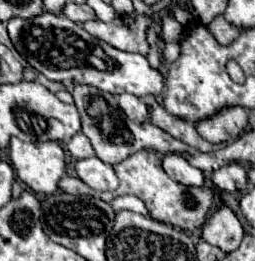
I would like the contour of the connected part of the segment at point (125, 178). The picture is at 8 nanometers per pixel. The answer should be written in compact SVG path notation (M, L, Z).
M139 150L135 152L133 156L129 156L127 160L115 164L115 174L119 178L119 188L115 192L93 192L87 184L83 184L79 178L73 178L73 176L65 176L59 186L61 190L65 190L67 194L75 194L75 196L81 196L81 194L89 194L89 196L97 196L97 198L103 198L105 202L111 202L113 198L117 196L123 196L123 194L133 194L133 196L139 196L147 210L149 210L149 216L157 222L163 222L163 224L171 224L171 226L177 226L181 230L197 230L205 224L205 218L213 206L213 190L207 188L207 186L183 186L183 184L177 184L175 180L171 180L165 170L161 168L161 160L157 158L157 152L155 150Z

